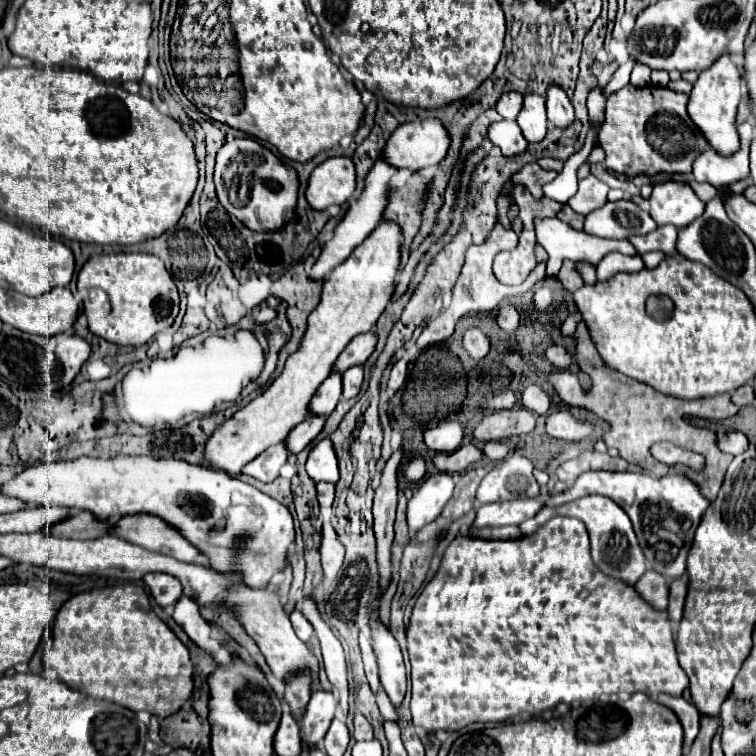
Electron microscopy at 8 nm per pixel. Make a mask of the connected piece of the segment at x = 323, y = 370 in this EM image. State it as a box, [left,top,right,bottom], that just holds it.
[204,221,400,477]

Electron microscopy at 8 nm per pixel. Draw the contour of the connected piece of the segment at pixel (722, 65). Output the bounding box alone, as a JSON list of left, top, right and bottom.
[688,55,742,157]

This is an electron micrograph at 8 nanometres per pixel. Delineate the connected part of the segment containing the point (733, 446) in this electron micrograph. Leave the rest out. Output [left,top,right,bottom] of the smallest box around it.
[716,431,750,455]

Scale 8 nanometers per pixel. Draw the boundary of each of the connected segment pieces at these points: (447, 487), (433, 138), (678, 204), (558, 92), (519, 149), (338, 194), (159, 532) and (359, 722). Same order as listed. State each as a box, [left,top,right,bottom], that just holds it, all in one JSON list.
[[408,473,454,531],[382,119,448,173],[648,181,704,229],[546,83,574,127],[488,121,528,157],[306,157,356,209],[114,513,202,563],[354,717,374,741]]

